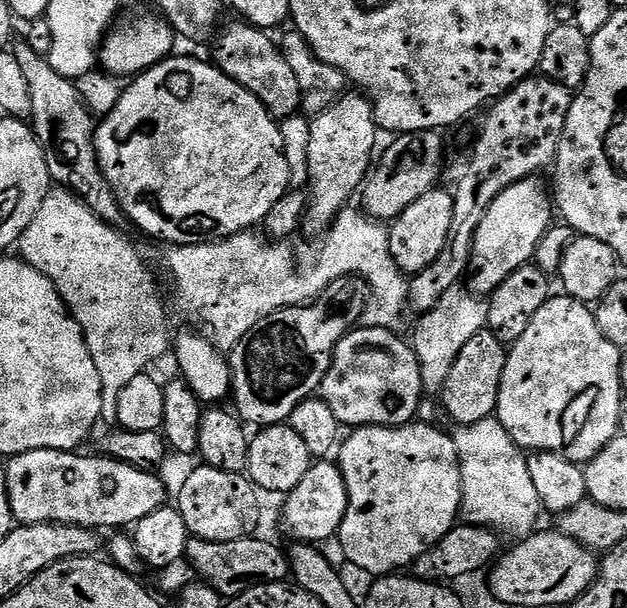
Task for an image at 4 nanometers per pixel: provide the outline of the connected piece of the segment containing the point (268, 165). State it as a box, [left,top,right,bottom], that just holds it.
[94,57,291,247]

